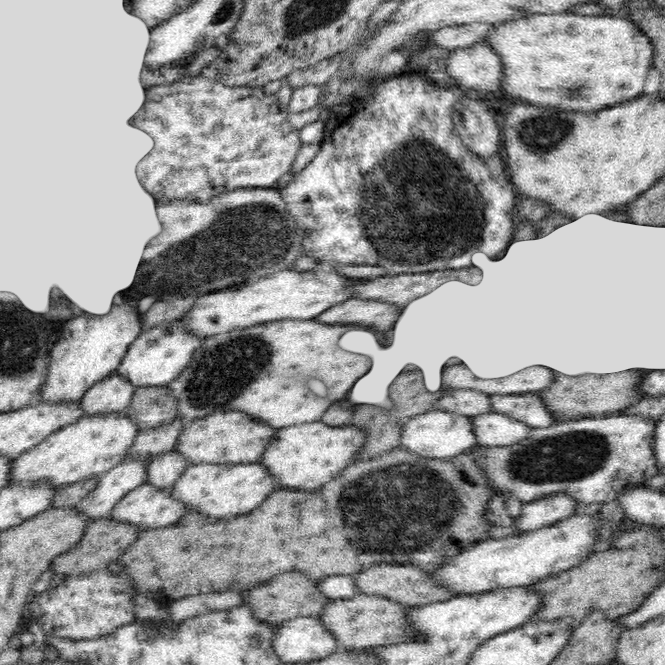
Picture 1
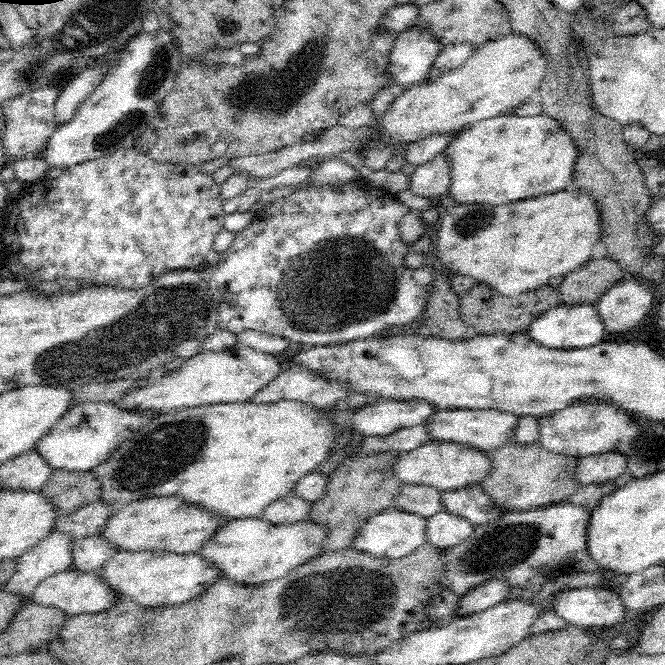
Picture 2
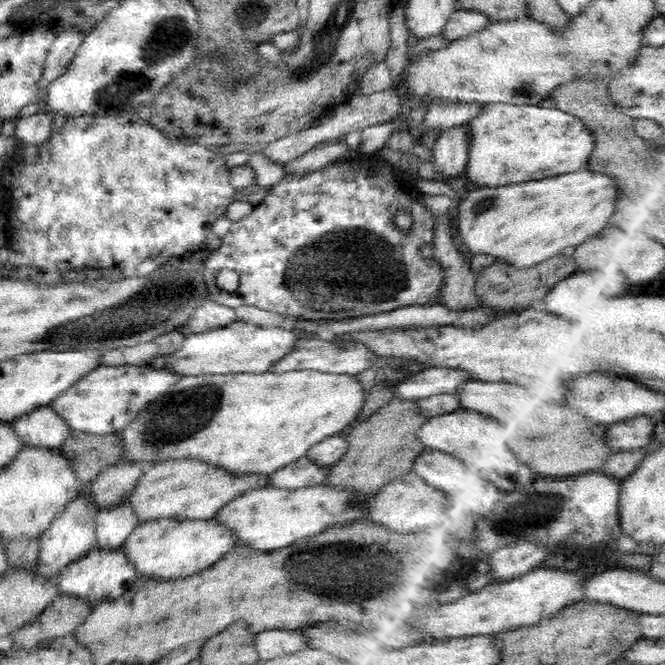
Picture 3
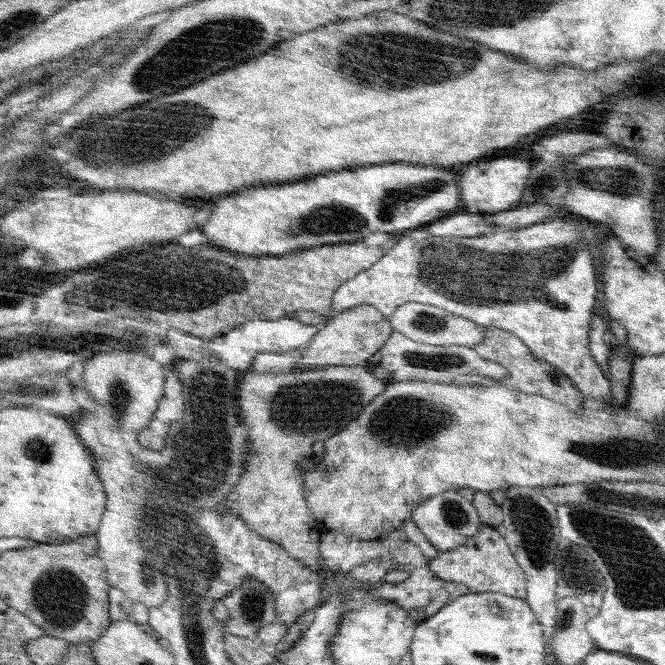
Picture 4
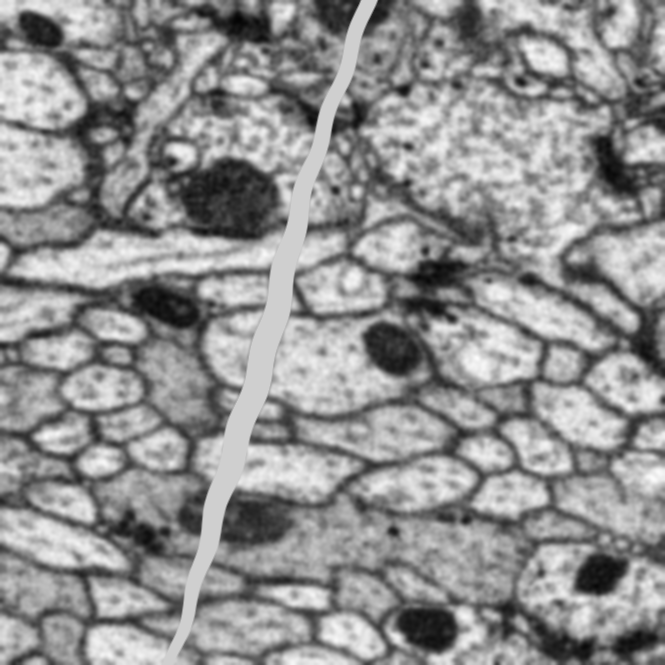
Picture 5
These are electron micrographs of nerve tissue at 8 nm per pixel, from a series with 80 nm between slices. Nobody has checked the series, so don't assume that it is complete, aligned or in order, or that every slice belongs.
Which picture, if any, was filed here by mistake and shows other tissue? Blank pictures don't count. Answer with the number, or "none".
4

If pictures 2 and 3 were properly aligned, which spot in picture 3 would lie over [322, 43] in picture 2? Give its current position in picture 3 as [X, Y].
[338, 17]

